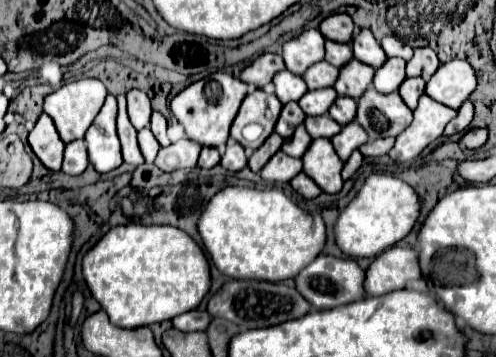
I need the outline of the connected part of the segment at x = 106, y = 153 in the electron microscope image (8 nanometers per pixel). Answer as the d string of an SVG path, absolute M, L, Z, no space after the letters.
M108 95L104 107L100 109L100 115L96 117L96 123L92 123L86 135L90 163L98 173L110 173L122 165L120 139L116 133L116 115L116 97Z

